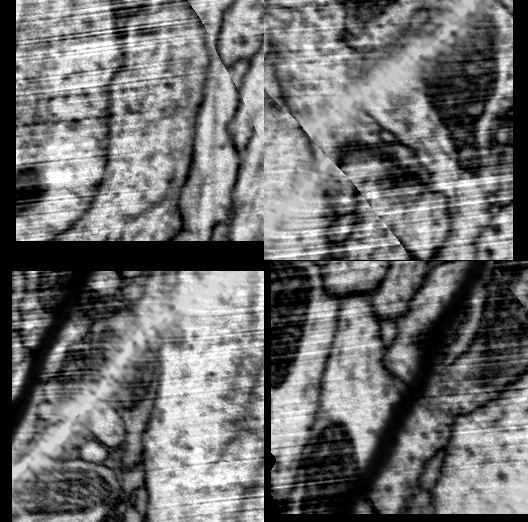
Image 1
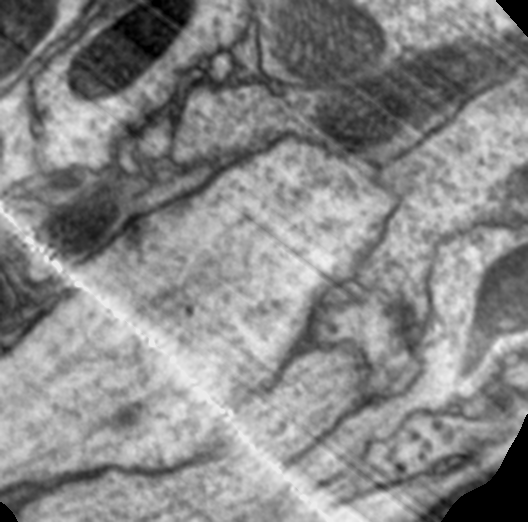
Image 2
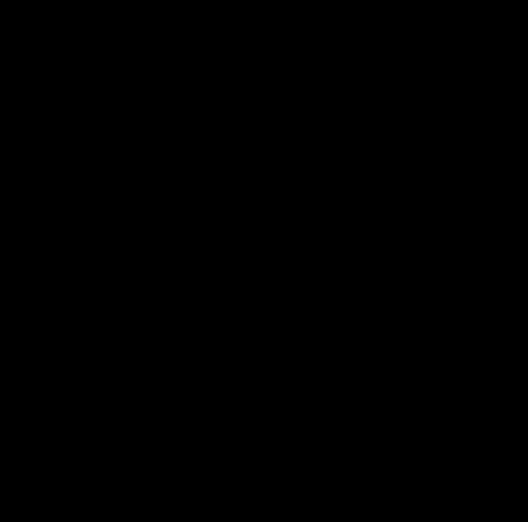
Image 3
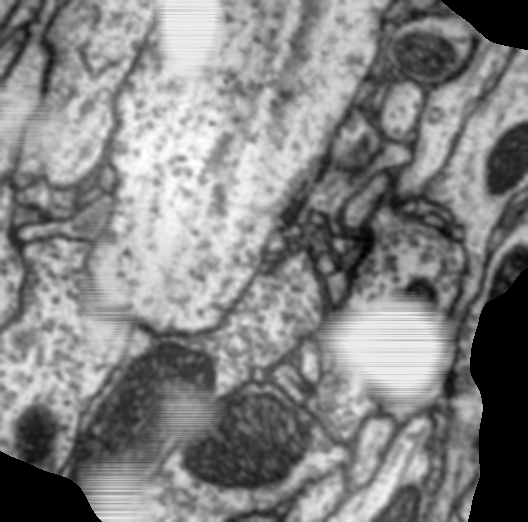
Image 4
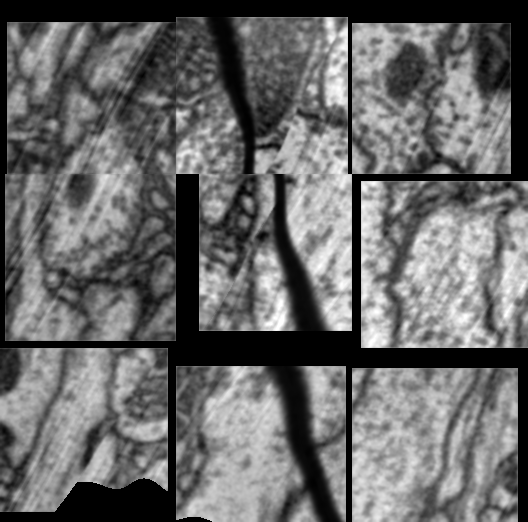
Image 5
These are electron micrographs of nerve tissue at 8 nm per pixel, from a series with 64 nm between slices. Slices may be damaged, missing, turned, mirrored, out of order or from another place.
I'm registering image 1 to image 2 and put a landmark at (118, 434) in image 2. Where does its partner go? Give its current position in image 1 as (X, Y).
(30, 207)

